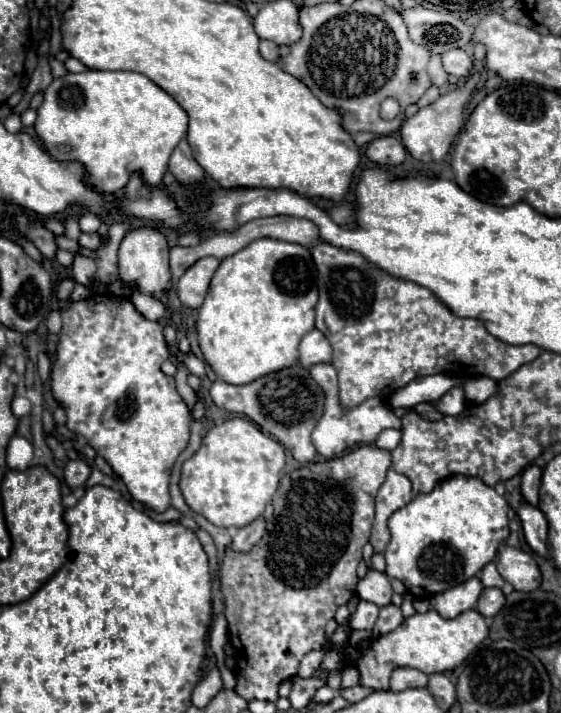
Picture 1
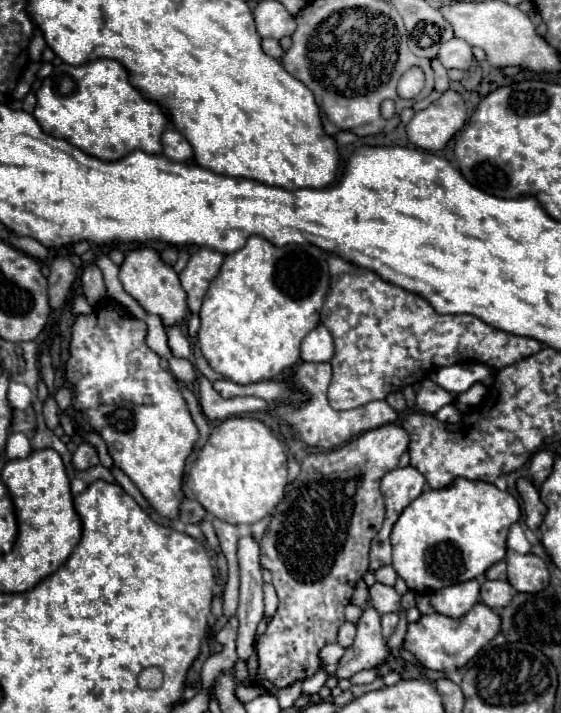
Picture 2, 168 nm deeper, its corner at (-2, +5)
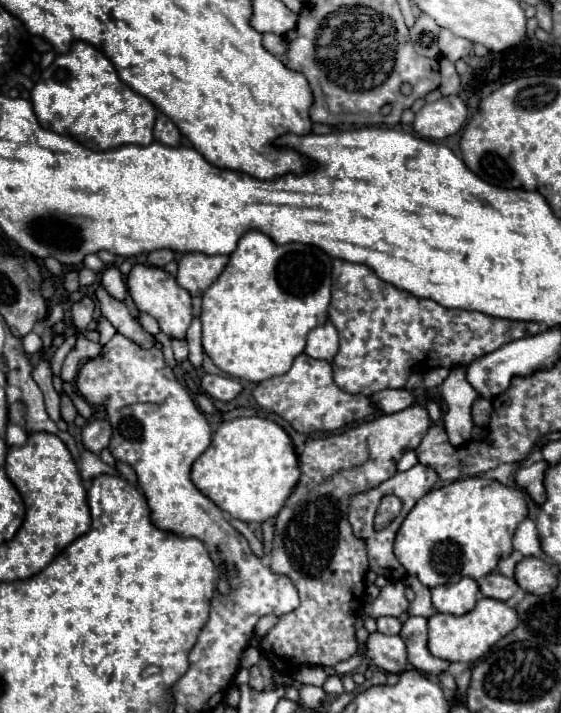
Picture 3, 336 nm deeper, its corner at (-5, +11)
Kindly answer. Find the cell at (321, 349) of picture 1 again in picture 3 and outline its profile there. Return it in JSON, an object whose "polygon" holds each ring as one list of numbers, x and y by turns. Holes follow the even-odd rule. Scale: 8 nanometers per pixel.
{"polygon":[[329,320,309,332,305,354,309,354,311,358,331,362,337,350,339,350,339,334]]}

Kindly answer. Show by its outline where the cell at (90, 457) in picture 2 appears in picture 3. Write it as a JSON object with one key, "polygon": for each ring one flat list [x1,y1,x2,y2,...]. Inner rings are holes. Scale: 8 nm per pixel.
{"polygon":[[93,420,91,424,87,424,81,432,81,438,83,438,83,444,87,450,99,454,103,448,107,448,109,440,111,440,111,424,109,420]]}

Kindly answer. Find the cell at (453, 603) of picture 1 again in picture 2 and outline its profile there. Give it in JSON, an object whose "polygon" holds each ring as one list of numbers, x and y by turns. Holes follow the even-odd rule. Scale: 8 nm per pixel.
{"polygon":[[478,580,454,584,454,586,436,590,430,595,430,604,434,606,434,610,450,618,464,616,478,600,480,600]]}

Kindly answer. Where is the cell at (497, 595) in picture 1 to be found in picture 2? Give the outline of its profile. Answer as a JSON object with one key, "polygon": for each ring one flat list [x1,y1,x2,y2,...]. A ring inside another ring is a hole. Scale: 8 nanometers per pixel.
{"polygon":[[482,580,480,584,480,596,482,602,494,610,508,606,508,602,512,602,514,596,514,588,508,582,500,582,500,580]]}

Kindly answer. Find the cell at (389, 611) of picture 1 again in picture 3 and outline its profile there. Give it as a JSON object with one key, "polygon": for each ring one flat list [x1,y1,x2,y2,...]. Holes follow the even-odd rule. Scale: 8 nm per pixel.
{"polygon":[[385,616,385,618,379,618,379,620,377,620,377,630,379,630,381,634,391,636,391,634,399,634,401,624,399,624,399,620,397,620,397,618]]}

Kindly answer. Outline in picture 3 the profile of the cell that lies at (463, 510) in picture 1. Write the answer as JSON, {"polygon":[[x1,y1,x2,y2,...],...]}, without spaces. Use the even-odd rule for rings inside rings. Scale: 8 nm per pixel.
{"polygon":[[477,476,461,478,441,488,433,488,415,504,415,508,407,514,403,526,397,532,395,556,403,564,407,574,417,576,419,582,427,588,435,588,439,584,455,584,465,576,479,580,489,572,493,572,501,558,507,558,513,552,511,538,525,518,527,504,521,490,503,486,499,480]]}

